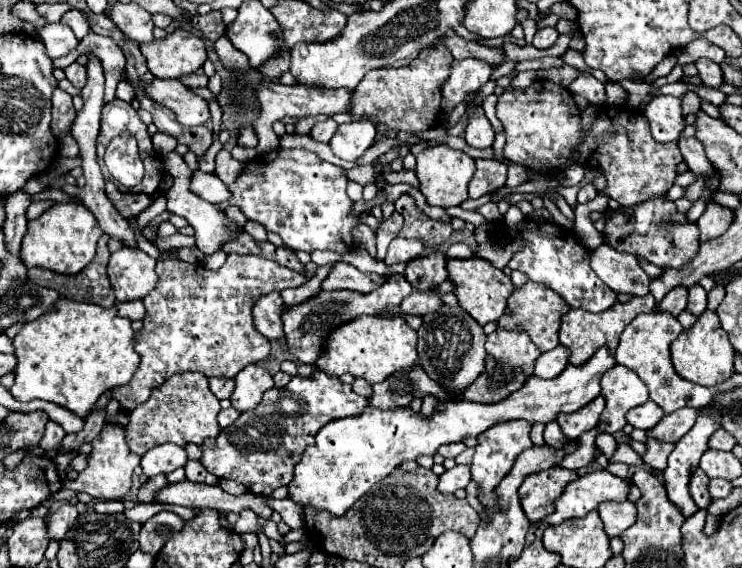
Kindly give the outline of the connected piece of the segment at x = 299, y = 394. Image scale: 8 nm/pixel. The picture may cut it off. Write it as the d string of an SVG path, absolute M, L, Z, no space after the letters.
M317 370L313 376L303 378L295 376L285 388L271 388L259 402L255 410L243 412L231 426L221 430L221 434L213 440L205 440L201 446L203 456L201 464L217 478L229 478L241 482L247 490L255 494L271 494L279 486L287 486L293 480L293 468L301 460L301 454L307 446L315 444L315 434L331 420L357 416L369 406L367 398L357 396L349 384L343 384L337 376L327 376L325 372Z

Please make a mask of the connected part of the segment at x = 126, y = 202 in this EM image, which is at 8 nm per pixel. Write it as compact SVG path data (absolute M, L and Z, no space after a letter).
M107 180L105 182L105 194L109 196L109 200L115 204L115 208L119 208L119 214L125 218L125 220L131 220L131 218L137 218L143 210L147 210L151 204L153 204L153 196L147 196L147 194L123 194L117 190L117 186Z

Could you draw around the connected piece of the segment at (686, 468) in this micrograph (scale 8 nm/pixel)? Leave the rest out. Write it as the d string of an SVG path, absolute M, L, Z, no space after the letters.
M717 404L717 408L711 408L711 412L705 412L705 414L701 414L701 416L697 418L697 422L695 422L695 426L691 428L691 432L687 432L687 434L675 444L675 450L669 454L669 464L667 464L667 468L663 470L667 498L669 498L671 504L677 506L677 510L679 510L685 518L693 516L693 514L699 510L697 504L693 502L691 494L689 494L689 478L691 478L691 474L699 468L699 458L701 458L703 452L709 448L709 446L707 446L707 444L709 444L709 438L713 436L715 430L721 428L721 414L719 414L719 410L721 410L721 406Z

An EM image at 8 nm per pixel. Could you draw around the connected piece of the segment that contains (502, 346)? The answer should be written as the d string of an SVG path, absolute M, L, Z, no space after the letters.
M497 328L493 334L487 336L487 354L491 354L497 362L503 364L505 376L511 376L513 368L521 368L525 374L533 374L533 364L541 352L529 340L525 332L517 330L503 330Z

